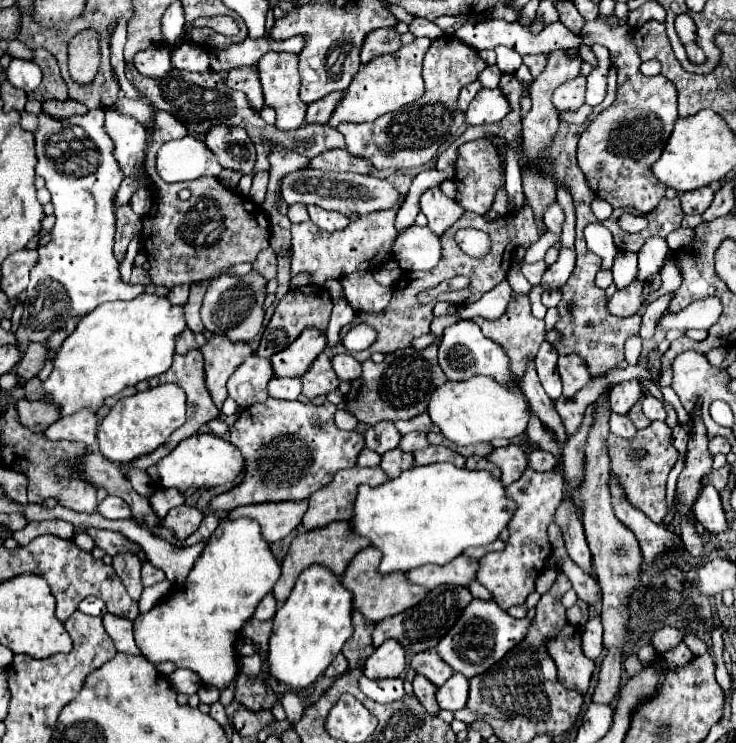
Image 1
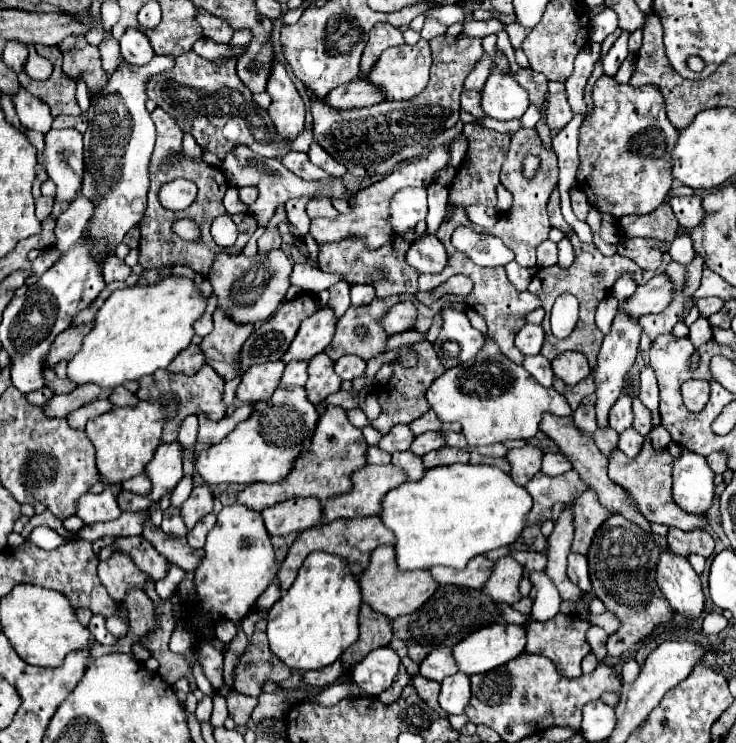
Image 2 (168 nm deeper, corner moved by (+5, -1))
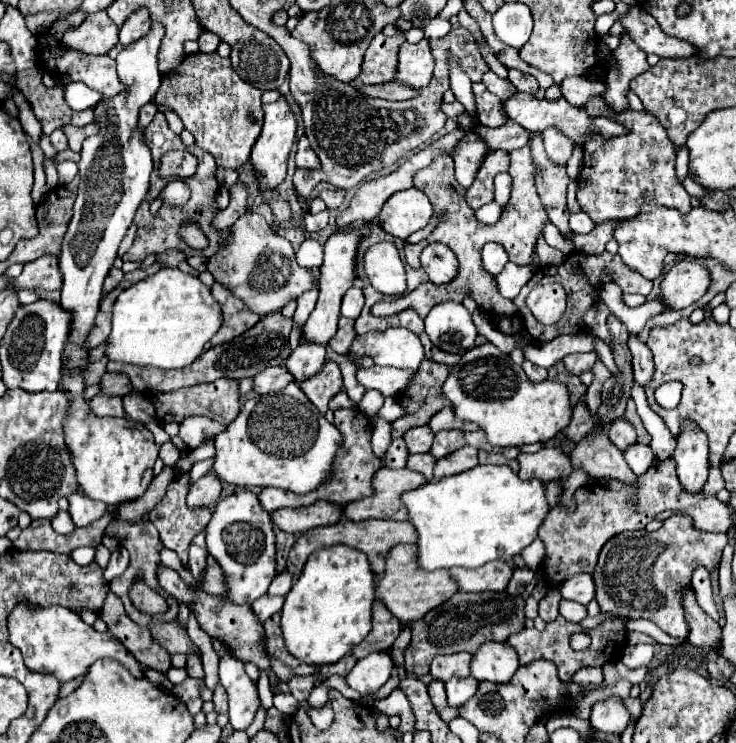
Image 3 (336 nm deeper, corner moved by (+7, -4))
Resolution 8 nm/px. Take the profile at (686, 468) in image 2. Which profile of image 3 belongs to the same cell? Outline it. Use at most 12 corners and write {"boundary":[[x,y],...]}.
{"boundary":[[684,420],[676,440],[678,478],[696,494],[710,468],[706,434]]}

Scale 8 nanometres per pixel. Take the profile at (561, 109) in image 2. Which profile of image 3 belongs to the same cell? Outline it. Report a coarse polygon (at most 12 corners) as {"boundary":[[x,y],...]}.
{"boundary":[[556,128],[542,132],[544,150],[558,166],[574,152],[570,140]]}

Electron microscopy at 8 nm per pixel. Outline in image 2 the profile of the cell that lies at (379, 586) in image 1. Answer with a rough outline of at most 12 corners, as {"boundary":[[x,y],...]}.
{"boundary":[[394,545],[372,551],[362,601],[396,619],[438,589],[430,571],[400,571]]}

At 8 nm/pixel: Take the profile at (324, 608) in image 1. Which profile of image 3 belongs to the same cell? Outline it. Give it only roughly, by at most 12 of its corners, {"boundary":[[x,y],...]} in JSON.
{"boundary":[[314,550],[282,608],[292,656],[334,664],[372,630],[364,552]]}

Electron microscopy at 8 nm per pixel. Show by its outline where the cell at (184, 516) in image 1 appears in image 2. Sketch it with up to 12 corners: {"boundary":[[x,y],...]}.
{"boundary":[[196,483],[180,513],[186,527],[212,513],[212,491]]}

